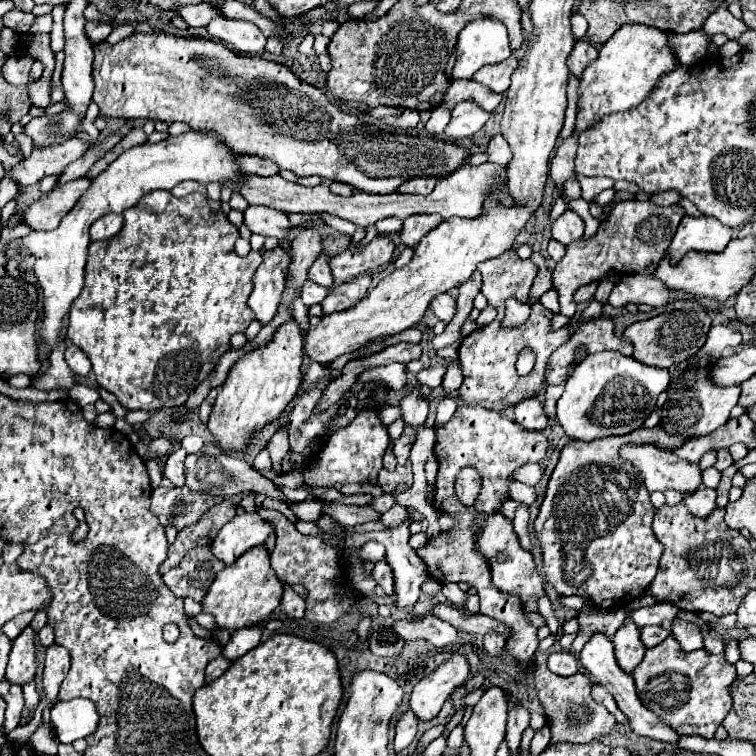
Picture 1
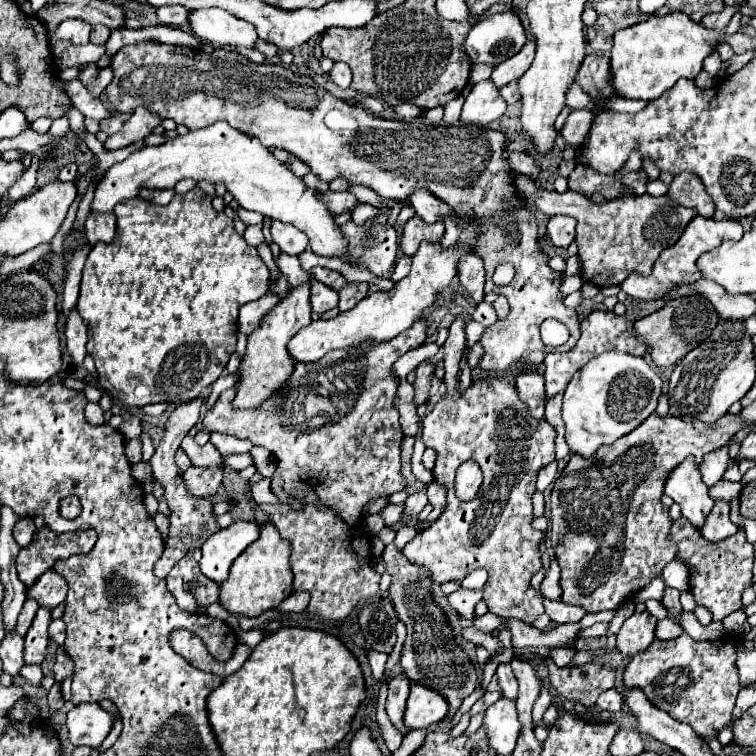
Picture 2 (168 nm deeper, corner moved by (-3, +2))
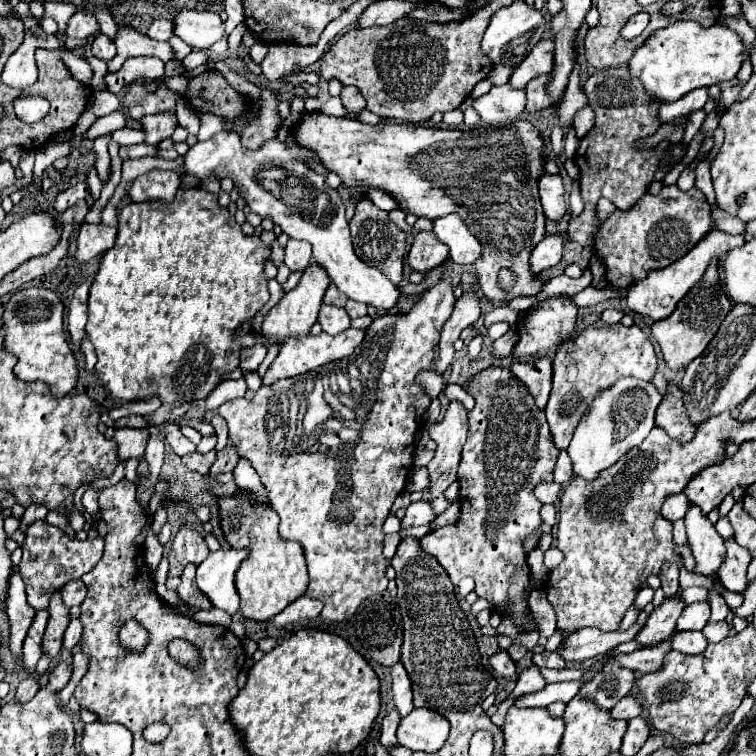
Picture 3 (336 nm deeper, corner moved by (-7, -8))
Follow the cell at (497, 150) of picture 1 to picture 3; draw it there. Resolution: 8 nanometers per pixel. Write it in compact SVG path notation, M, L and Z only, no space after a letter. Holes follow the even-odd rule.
M542 174L538 178L538 192L540 192L544 214L550 220L560 220L568 212L568 206L564 202L562 178L558 174Z

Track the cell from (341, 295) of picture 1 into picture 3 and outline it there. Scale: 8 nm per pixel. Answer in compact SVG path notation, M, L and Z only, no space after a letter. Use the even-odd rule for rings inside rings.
M348 300L344 308L346 308L346 312L348 312L350 318L358 318L358 316L366 316L368 314L368 306L366 304L360 304L356 300Z

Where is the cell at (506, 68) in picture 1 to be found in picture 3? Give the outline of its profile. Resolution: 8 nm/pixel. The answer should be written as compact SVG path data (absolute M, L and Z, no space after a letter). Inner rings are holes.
M544 38L540 40L532 52L522 60L520 66L514 68L508 84L518 90L524 88L532 78L546 74L552 68L552 54L554 54L554 46L552 46L552 38Z

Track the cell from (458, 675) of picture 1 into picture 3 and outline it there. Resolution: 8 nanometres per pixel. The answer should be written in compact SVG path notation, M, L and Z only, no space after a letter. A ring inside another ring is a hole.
M414 708L398 726L398 742L410 750L436 752L448 738L448 720L430 710Z

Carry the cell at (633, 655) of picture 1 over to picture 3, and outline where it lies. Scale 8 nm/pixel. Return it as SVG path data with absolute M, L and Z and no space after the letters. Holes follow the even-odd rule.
M676 594L674 598L666 598L658 608L654 608L654 612L648 616L644 628L636 634L634 640L642 648L656 646L668 640L676 630L676 620L682 614L684 606L686 604L680 600L680 594Z

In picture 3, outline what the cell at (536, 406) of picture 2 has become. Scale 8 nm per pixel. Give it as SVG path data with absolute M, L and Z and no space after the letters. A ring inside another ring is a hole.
M546 356L534 362L514 362L512 372L528 388L536 406L544 410L552 386L552 360Z

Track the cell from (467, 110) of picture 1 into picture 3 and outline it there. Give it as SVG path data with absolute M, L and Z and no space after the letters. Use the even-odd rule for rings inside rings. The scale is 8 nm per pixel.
M508 84L494 86L472 104L472 108L480 114L480 120L490 126L506 126L524 112L524 106L524 90L512 90Z

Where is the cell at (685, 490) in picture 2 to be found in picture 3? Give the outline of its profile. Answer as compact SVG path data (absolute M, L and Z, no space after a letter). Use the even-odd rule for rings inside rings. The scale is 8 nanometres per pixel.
M690 504L684 516L684 522L686 522L686 532L688 532L688 542L696 560L694 572L712 576L720 568L720 562L724 560L722 536L716 532L708 516L702 514L700 506Z

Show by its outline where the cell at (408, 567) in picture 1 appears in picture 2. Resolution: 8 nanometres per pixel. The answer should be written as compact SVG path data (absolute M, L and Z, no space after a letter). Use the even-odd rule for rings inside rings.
M426 486L424 488L420 488L418 492L414 492L414 494L410 494L408 496L408 500L406 500L406 512L404 512L404 518L402 518L402 522L404 520L408 520L408 518L412 518L412 516L416 516L418 512L422 512L422 508L428 504L428 498L426 498Z

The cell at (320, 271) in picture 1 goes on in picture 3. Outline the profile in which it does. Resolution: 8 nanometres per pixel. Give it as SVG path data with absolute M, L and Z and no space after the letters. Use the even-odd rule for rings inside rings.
M332 284L328 286L328 290L326 290L326 294L324 294L324 302L326 302L326 304L332 304L332 306L344 306L346 300L348 300L348 296L342 294L340 290L336 290L336 286L332 286Z

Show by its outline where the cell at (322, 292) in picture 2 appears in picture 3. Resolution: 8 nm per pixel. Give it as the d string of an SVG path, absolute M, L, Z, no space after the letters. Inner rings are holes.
M322 304L318 322L320 322L320 326L322 326L322 330L326 334L334 336L334 334L338 334L338 332L342 332L342 330L346 330L350 326L350 316L346 314L344 308Z

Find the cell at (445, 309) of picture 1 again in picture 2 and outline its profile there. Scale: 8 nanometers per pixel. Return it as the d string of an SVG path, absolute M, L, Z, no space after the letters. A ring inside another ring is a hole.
M462 316L456 317L450 326L450 336L444 344L446 394L422 422L424 444L438 454L438 460L434 466L434 480L446 484L448 504L446 504L446 510L440 514L440 518L432 526L418 532L404 546L402 552L410 562L430 568L436 584L461 580L474 568L484 568L488 572L488 580L482 588L484 592L482 600L488 604L488 610L504 618L516 618L526 624L532 624L540 614L544 614L542 596L530 586L532 574L542 566L538 544L544 538L544 534L532 526L532 520L534 520L532 494L536 492L534 482L536 482L538 470L554 460L556 430L546 420L536 420L534 416L528 416L528 406L520 400L516 386L508 380L486 380L486 384L476 382L464 392L460 390L458 370L460 370L460 361L466 347L465 327L465 319ZM466 460L474 460L480 466L484 480L480 484L478 494L470 502L460 502L454 492L454 476L456 476L458 466Z

